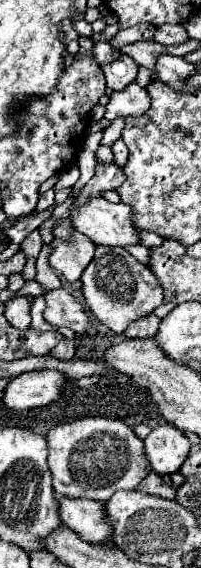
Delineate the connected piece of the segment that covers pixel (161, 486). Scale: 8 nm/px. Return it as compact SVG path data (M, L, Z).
M153 471L137 485L137 489L139 489L141 493L161 495L161 497L165 497L165 499L175 499L175 489L173 489L169 483L165 483L159 475L155 475Z

